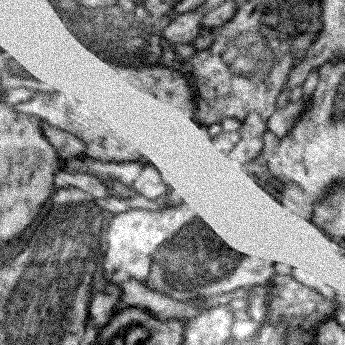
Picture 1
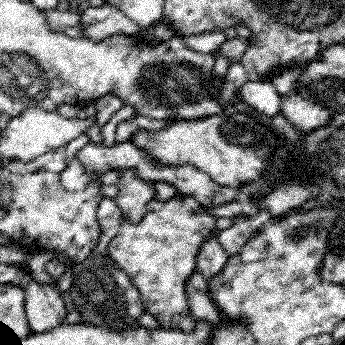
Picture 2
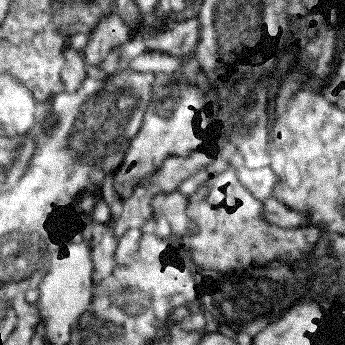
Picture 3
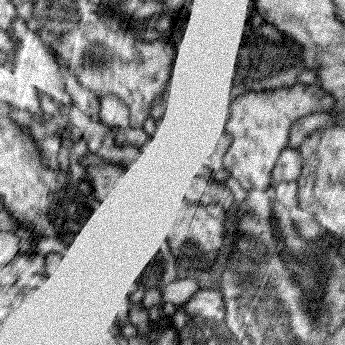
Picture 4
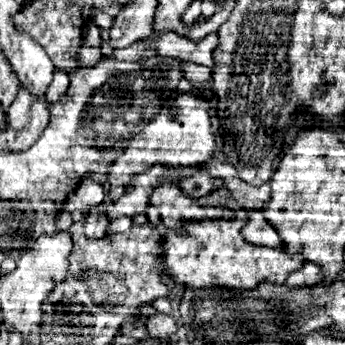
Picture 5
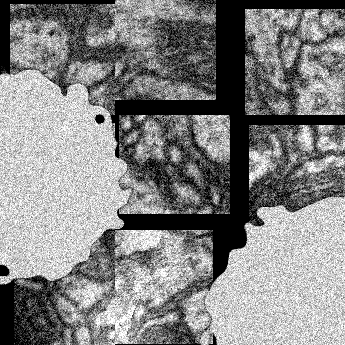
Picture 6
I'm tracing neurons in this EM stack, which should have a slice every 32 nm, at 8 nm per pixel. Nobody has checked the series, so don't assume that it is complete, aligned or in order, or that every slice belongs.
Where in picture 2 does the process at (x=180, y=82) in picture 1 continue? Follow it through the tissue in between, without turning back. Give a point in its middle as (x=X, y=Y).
(x=159, y=253)

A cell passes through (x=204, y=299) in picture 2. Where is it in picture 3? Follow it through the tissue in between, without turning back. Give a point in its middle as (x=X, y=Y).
(x=278, y=213)

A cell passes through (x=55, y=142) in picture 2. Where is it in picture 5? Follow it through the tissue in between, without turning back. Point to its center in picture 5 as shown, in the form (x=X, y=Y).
(x=39, y=270)

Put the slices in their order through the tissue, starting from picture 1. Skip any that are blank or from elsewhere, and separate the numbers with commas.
1, 5, 6, 3, 4, 2

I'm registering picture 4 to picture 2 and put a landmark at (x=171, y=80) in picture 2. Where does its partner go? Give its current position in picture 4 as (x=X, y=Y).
(x=67, y=219)

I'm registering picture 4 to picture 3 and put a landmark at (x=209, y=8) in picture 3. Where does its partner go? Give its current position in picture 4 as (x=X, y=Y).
(x=234, y=320)

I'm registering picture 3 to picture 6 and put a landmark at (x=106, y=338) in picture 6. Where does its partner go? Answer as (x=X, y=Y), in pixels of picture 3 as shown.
(x=165, y=15)

